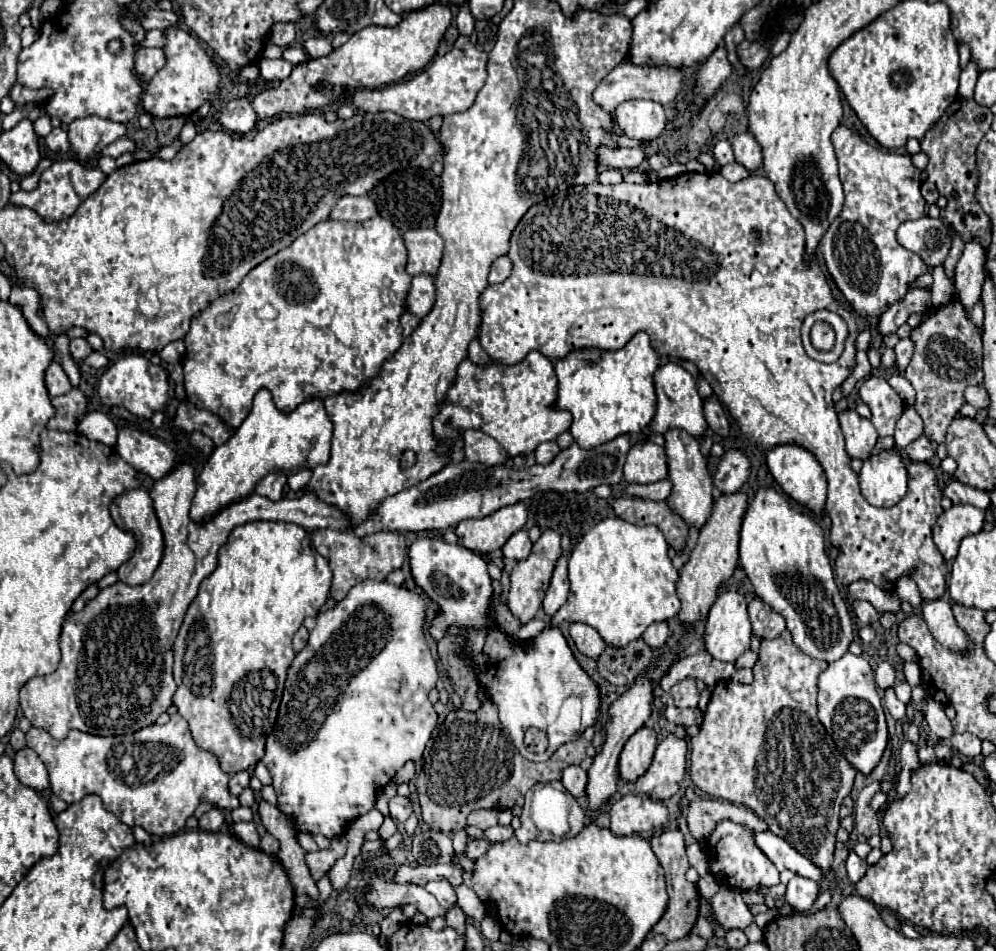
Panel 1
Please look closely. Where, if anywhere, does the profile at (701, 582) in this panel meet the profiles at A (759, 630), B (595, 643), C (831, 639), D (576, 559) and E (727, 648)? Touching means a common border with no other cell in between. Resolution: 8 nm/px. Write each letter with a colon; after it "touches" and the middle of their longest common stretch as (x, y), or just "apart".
A: apart
B: apart
C: touches (739, 532)
D: touches (678, 594)
E: touches (713, 603)

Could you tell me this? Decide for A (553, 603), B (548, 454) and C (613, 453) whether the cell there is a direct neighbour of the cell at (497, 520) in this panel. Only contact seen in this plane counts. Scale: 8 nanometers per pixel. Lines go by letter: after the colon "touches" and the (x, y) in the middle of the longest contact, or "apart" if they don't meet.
A: apart
B: apart
C: touches (488, 514)

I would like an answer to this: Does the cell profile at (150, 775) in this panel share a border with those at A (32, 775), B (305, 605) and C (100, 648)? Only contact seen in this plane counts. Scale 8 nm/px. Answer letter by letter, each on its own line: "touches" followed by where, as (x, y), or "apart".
A: touches (42, 763)
B: touches (201, 747)
C: touches (89, 733)

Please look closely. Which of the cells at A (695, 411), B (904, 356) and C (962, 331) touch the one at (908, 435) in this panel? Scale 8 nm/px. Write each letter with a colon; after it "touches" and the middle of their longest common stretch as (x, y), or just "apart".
A: apart
B: apart
C: touches (920, 417)

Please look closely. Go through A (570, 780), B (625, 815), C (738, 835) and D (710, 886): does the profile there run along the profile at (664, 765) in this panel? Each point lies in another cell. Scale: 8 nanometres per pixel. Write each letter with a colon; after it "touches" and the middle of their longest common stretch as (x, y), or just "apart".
A: apart
B: touches (650, 797)
C: apart
D: apart

